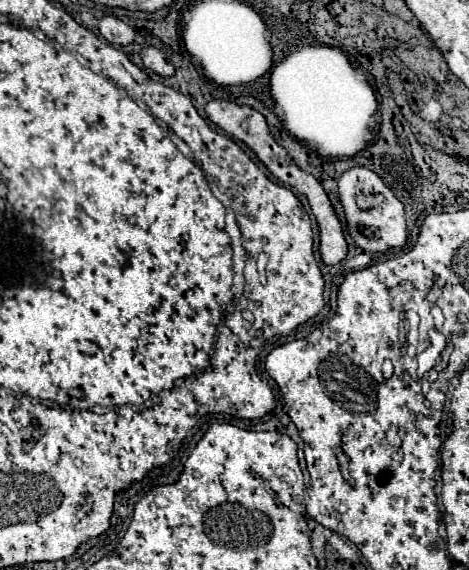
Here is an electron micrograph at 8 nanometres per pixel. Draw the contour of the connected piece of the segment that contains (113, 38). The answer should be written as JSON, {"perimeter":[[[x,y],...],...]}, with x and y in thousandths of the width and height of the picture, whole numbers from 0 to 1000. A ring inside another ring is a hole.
{"perimeter":[[[222,28],[213,35],[209,53],[239,77],[277,77],[286,70],[286,60],[290,60],[281,46],[273,46],[269,39],[260,39],[243,28]]]}

